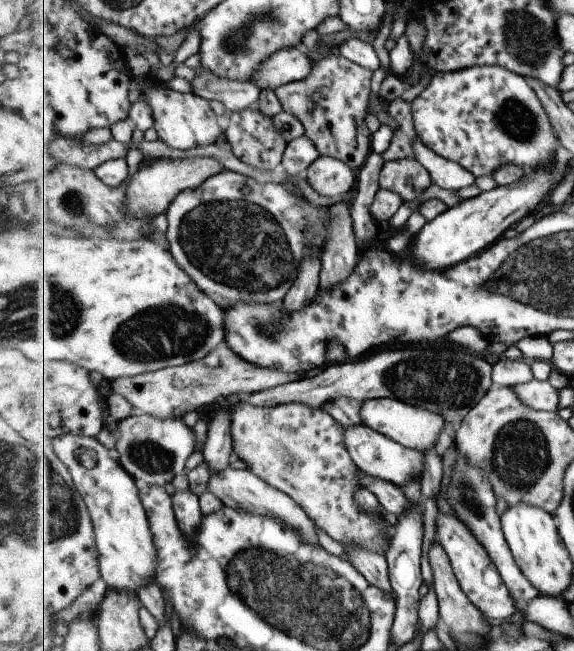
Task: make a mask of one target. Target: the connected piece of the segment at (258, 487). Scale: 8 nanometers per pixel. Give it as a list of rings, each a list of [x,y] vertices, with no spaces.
[[[228,467],[222,473],[213,473],[208,480],[208,491],[229,507],[239,508],[255,515],[279,518],[288,526],[295,528],[302,535],[304,541],[320,547],[317,532],[315,532],[317,530],[316,524],[308,516],[308,513],[291,496],[271,486],[249,468],[233,470]]]

